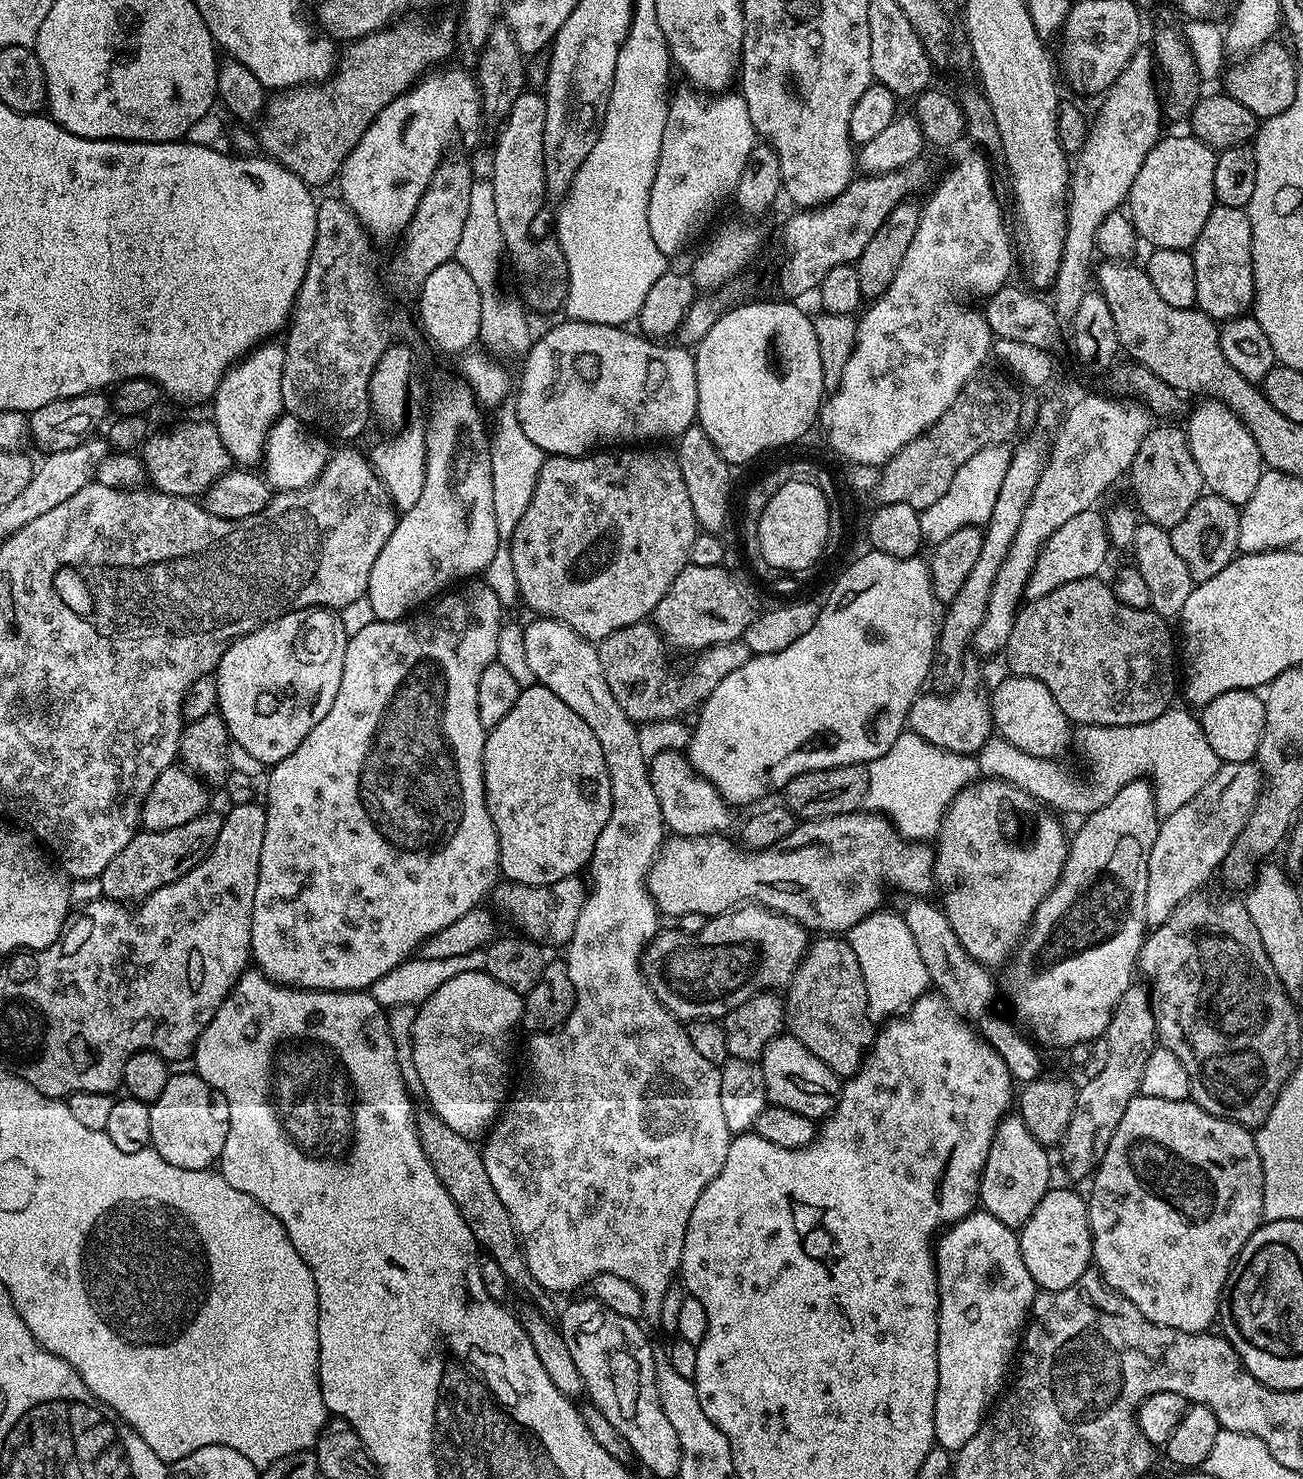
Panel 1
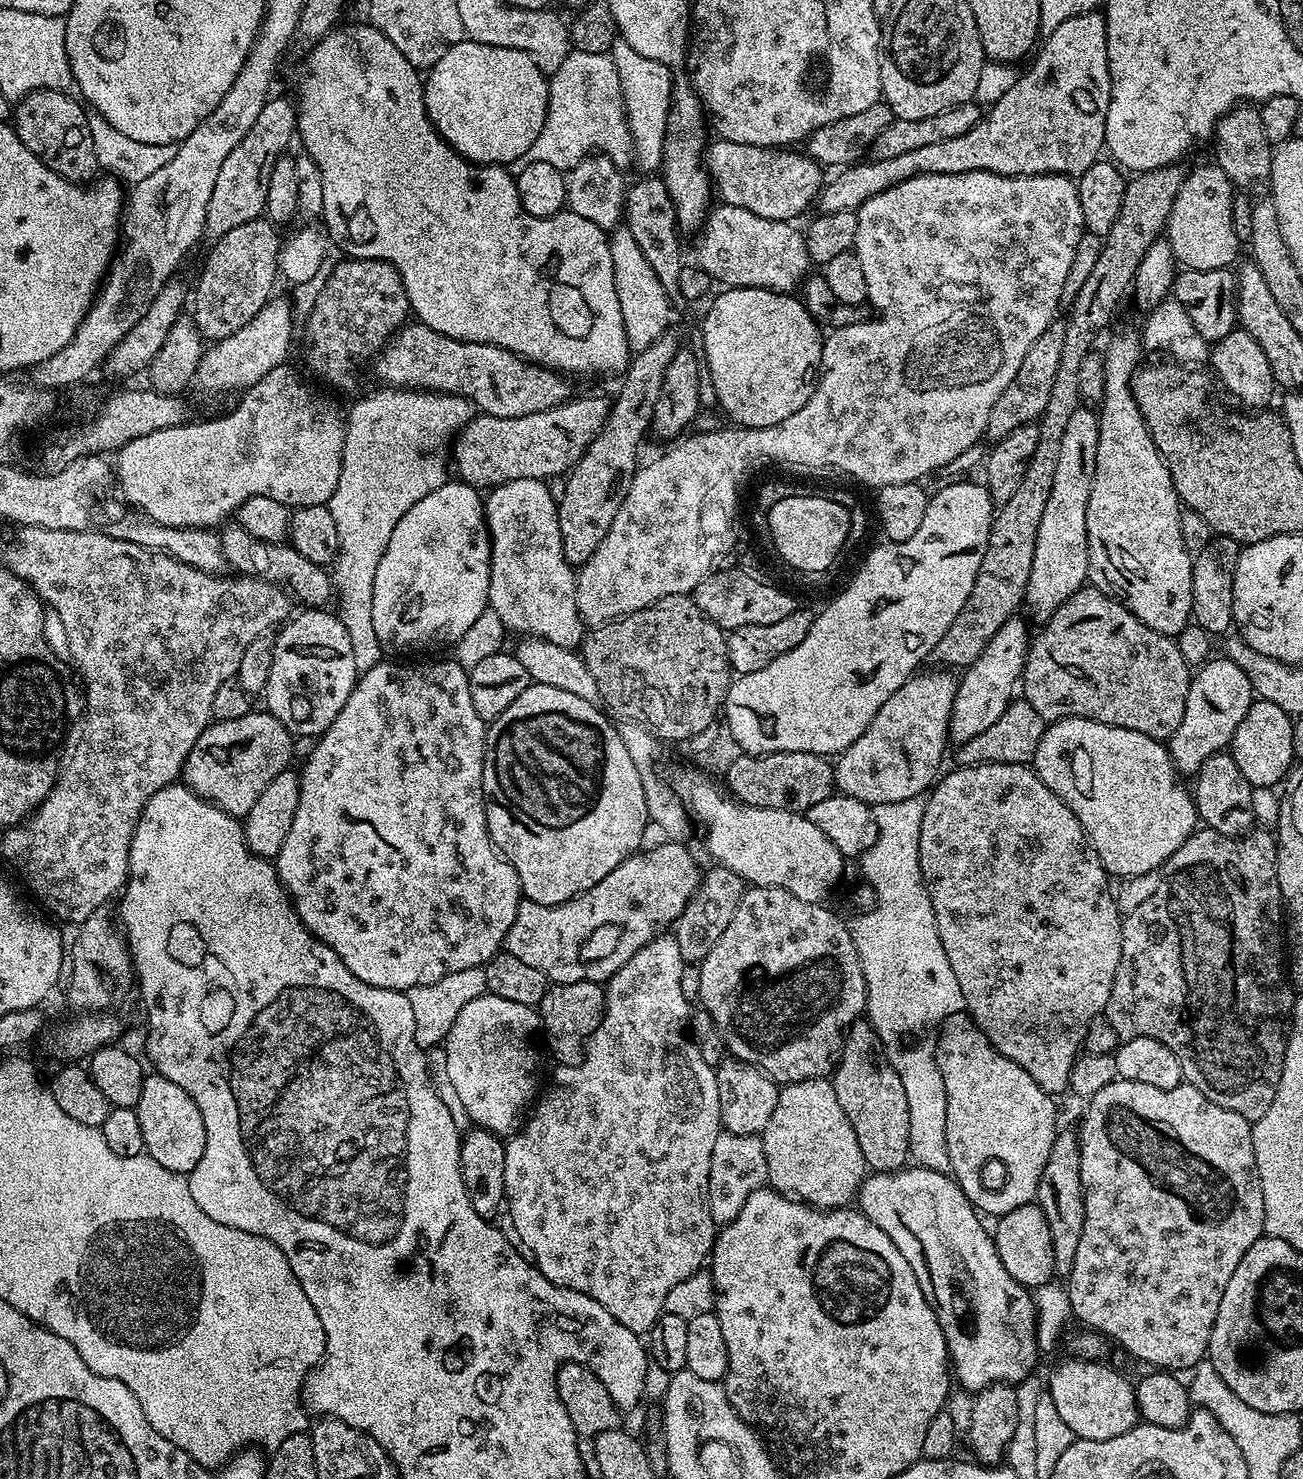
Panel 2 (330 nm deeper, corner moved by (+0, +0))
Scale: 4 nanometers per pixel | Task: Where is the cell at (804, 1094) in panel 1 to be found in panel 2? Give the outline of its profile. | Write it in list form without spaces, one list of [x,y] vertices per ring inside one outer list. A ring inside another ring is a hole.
[[[817,1078],[783,1085],[778,1094],[778,1106],[774,1106],[770,1122],[766,1122],[762,1139],[768,1167],[767,1183],[777,1192],[821,1210],[842,1208],[853,1203],[866,1175],[866,1165],[854,1134],[854,1126],[850,1126],[850,1118],[846,1118],[842,1106],[838,1106],[838,1094],[834,1094],[827,1079]]]

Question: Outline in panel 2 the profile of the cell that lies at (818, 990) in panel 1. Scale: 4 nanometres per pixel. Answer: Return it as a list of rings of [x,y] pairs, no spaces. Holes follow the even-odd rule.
[[[867,1019],[855,1020],[845,1032],[844,1043],[830,1073],[830,1083],[834,1094],[838,1094],[838,1106],[842,1106],[846,1118],[850,1118],[850,1126],[854,1126],[865,1165],[872,1172],[899,1172],[910,1160],[910,1110],[906,1106],[906,1089],[902,1086],[902,1078],[898,1078],[898,1070],[894,1070],[884,1052],[883,1042]]]

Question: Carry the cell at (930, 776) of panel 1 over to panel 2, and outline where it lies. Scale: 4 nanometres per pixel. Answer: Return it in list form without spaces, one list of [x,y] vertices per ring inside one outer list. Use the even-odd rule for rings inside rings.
[[[924,796],[906,798],[902,802],[886,802],[872,808],[877,826],[876,841],[859,857],[858,863],[864,871],[867,883],[874,893],[871,908],[861,911],[861,916],[850,920],[852,941],[862,962],[862,974],[866,978],[868,991],[867,1019],[878,1038],[884,1044],[884,1052],[890,1058],[902,1086],[906,1089],[906,1106],[910,1110],[910,1142],[908,1150],[911,1159],[921,1168],[947,1173],[948,1143],[946,1142],[946,1086],[936,1065],[936,1043],[940,1037],[942,1022],[950,1014],[964,1012],[962,986],[950,970],[950,958],[942,950],[938,938],[938,926],[934,906],[924,885],[920,869],[920,827],[924,813]]]

